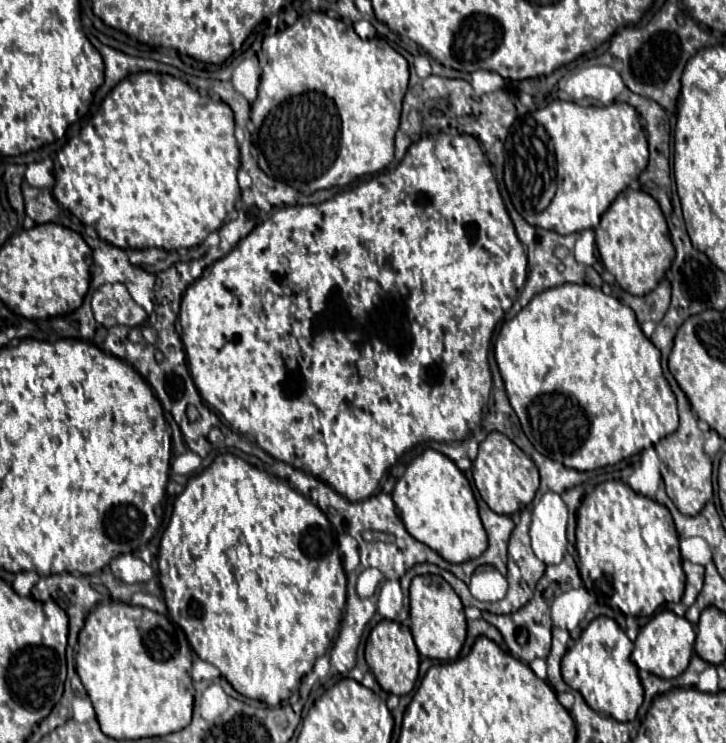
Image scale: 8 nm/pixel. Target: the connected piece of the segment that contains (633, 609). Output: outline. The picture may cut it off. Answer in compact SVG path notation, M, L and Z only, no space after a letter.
M611 480L597 485L589 496L583 498L577 512L577 542L579 572L585 588L609 606L619 608L629 616L651 616L661 606L675 604L681 600L685 590L685 572L681 568L679 536L675 532L673 518L659 502L639 496L625 482Z

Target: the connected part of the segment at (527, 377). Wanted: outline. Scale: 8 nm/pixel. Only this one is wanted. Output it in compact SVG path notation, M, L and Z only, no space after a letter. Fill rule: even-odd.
M563 284L559 288L549 288L547 292L541 292L515 318L503 322L499 338L495 342L495 358L497 358L499 370L501 370L507 394L509 394L509 402L515 410L515 414L519 416L519 422L521 422L525 436L543 456L557 460L557 462L565 464L567 468L583 472L583 470L595 470L595 468L603 468L609 464L617 464L621 460L657 444L667 434L673 434L679 426L677 402L675 402L675 396L673 396L673 392L663 376L663 370L661 370L661 352L641 332L637 318L635 318L635 312L631 312L631 308L621 304L617 298L603 294L601 288L581 286L581 284Z

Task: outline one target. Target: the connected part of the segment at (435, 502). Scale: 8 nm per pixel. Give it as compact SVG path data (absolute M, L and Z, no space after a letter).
M433 448L421 452L397 480L393 500L407 532L431 550L439 552L447 562L467 562L485 552L487 534L477 512L471 484L445 454Z

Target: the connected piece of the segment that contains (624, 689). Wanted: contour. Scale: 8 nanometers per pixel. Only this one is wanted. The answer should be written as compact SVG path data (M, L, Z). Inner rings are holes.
M597 616L579 638L573 640L561 660L561 674L567 686L581 692L589 708L613 716L619 722L635 720L639 706L643 704L643 686L637 668L631 660L633 642L619 628L613 618Z

